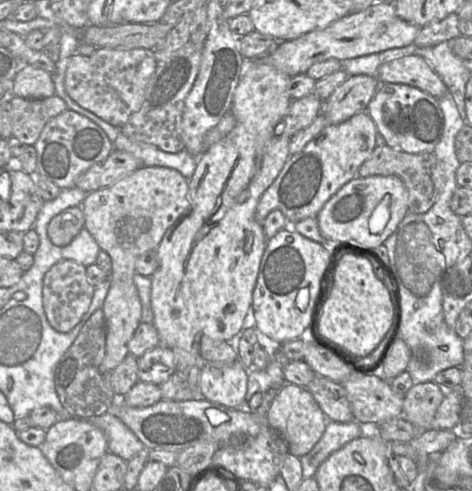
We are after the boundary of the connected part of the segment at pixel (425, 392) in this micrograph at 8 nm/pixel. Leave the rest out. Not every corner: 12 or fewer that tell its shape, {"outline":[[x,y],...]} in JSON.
{"outline":[[433,381],[415,384],[402,416],[430,430],[446,391]]}

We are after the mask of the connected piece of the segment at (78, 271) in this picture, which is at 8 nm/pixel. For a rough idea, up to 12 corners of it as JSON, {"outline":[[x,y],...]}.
{"outline":[[72,260],[43,278],[43,307],[54,330],[70,332],[95,288]]}

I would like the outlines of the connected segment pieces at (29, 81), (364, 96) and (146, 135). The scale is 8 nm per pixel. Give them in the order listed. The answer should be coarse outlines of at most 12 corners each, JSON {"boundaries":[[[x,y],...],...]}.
{"boundaries":[[[23,65],[10,95],[41,99],[55,95],[52,75]],[[352,75],[326,100],[328,124],[367,110],[380,81]],[[202,49],[160,62],[120,132],[184,150],[182,114]]]}

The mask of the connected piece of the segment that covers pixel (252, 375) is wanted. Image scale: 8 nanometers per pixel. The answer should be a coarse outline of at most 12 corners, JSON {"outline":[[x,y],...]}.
{"outline":[[258,331],[258,343],[270,355],[263,370],[249,370],[249,402],[256,393],[286,384],[287,361],[281,344]]}

